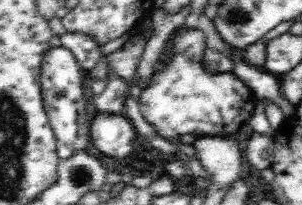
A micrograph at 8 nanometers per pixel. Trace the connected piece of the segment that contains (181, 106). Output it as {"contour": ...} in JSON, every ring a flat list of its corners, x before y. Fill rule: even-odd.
{"contour":[[188,29,179,32,175,38,175,59,164,68,164,72,153,74,146,90,141,92,139,110,143,118,155,127,158,135,172,141,180,134,192,134,200,137,222,136,228,137,236,133,246,123,246,113,252,110,254,93,248,85,243,84,233,72,222,74,207,74,202,65,202,52,204,52,205,34,198,29]]}

